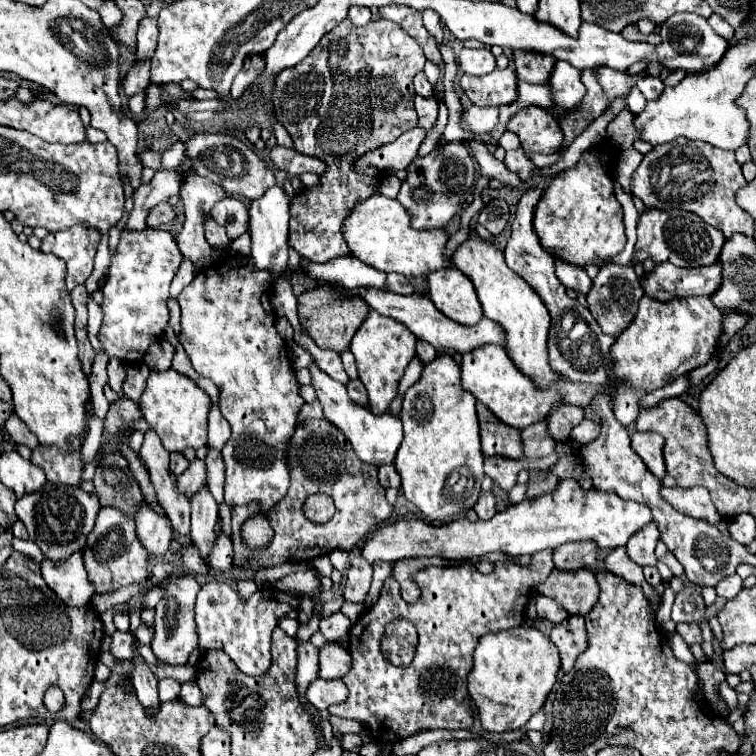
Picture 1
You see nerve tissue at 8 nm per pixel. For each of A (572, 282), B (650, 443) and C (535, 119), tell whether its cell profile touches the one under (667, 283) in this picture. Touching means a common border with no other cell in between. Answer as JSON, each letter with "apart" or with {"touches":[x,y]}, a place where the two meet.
{"A":"apart","B":"apart","C":"apart"}

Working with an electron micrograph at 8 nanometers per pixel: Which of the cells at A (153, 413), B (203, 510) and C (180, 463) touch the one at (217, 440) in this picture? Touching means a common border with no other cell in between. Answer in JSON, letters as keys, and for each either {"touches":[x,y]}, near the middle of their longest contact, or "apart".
{"A":{"touches":[207,425]},"B":"apart","C":"apart"}

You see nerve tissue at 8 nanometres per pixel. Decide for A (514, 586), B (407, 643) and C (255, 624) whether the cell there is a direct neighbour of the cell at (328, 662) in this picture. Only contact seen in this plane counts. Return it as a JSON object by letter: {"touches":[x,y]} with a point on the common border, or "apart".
{"A":{"touches":[350,663]},"B":"apart","C":"apart"}

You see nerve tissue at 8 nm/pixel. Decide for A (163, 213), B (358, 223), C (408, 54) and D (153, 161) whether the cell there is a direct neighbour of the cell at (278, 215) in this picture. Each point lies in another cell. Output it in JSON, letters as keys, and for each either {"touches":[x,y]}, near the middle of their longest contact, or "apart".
{"A":"apart","B":"apart","C":{"touches":[287,225]},"D":"apart"}

